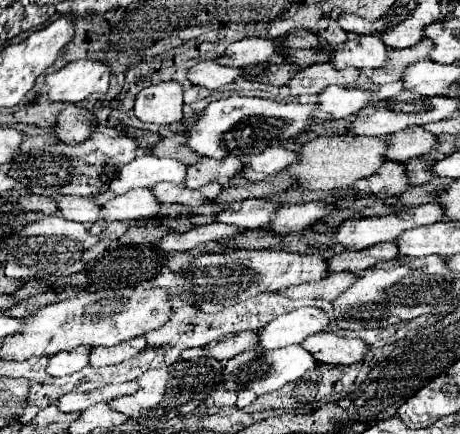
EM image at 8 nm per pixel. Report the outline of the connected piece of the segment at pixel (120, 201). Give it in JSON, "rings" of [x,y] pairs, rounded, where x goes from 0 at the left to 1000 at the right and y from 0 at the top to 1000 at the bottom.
{"rings":[[[287,435],[270,449],[252,449],[217,482],[217,505],[200,514],[196,537],[243,509],[296,509],[348,495],[348,468],[326,435]]]}

